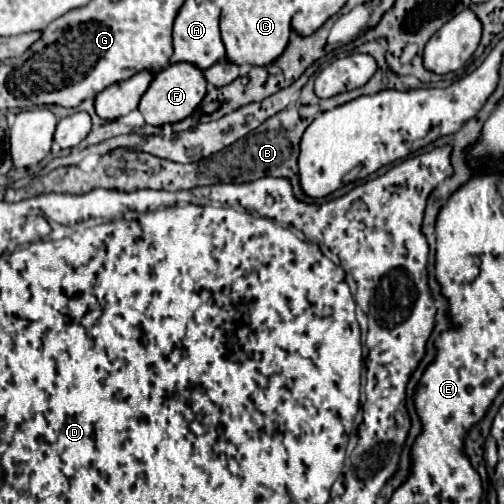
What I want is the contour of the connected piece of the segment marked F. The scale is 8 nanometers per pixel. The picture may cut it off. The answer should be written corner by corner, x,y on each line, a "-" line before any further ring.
178,62
178,64
170,64
168,68
160,70
154,76
148,90
140,98
138,110
144,116
146,124
166,126
166,124
174,124
188,118
198,108
204,96
206,96
206,80
204,80
202,70
198,70
196,66
188,62

